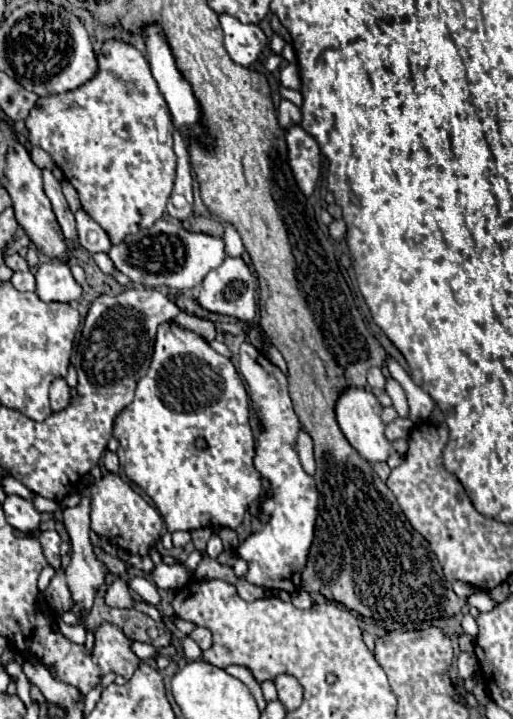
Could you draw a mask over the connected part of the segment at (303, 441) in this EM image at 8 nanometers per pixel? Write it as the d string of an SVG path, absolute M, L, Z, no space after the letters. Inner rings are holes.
M301 428L299 432L299 440L297 440L297 452L303 464L303 470L307 470L309 474L315 472L315 458L313 458L313 440L311 436Z

